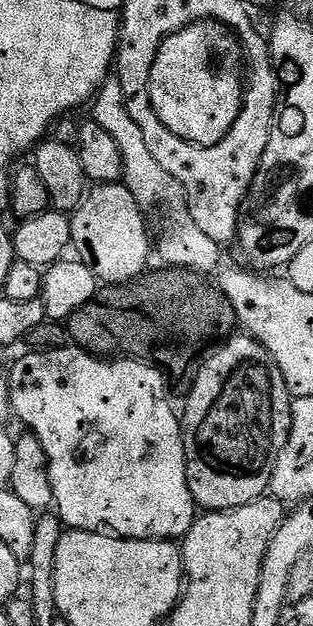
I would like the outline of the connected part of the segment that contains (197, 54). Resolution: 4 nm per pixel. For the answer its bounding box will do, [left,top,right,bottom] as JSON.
[148,20,243,147]

